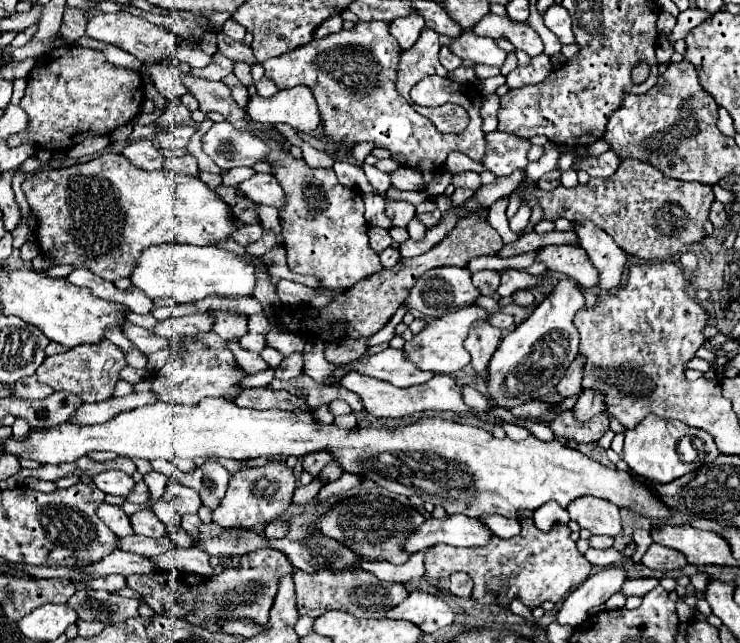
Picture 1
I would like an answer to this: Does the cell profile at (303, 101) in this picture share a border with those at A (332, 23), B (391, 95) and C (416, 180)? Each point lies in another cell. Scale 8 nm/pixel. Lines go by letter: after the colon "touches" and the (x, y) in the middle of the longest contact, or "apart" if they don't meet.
A: apart
B: touches (303, 85)
C: apart

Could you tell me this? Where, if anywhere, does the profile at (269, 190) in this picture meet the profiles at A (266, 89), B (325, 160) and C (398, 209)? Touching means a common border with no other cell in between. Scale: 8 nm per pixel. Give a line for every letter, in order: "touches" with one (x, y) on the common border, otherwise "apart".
A: apart
B: apart
C: apart

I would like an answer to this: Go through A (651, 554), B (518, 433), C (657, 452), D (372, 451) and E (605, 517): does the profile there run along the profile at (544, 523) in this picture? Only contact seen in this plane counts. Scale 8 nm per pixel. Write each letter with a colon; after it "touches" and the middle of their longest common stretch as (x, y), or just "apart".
A: apart
B: apart
C: apart
D: touches (551, 500)
E: touches (568, 513)

